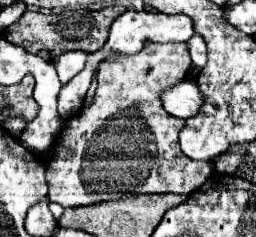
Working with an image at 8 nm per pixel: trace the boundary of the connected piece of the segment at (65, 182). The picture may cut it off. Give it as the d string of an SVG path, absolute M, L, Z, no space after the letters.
M149 43L143 51L135 55L123 55L119 59L109 59L101 63L97 73L99 85L91 99L75 115L65 121L57 139L51 145L47 159L47 183L49 199L61 203L63 207L81 207L91 203L101 203L109 199L119 199L125 193L179 193L191 195L199 189L211 175L215 175L213 161L187 159L179 147L179 131L183 119L173 117L165 111L161 93L185 81L191 71L191 55L187 55L187 43Z

